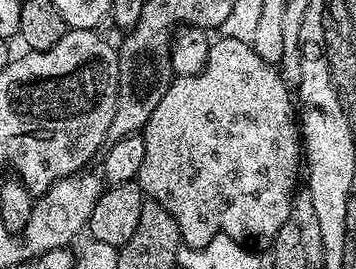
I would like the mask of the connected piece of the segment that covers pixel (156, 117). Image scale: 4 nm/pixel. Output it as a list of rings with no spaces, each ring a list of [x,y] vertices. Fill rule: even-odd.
[[[220,36],[218,39],[212,40],[209,59],[203,70],[192,77],[176,76],[171,82],[169,91],[165,91],[165,95],[161,95],[161,103],[157,103],[157,107],[153,107],[153,115],[149,115],[149,123],[141,134],[145,143],[145,160],[141,162],[137,184],[143,188],[144,194],[150,200],[161,203],[161,207],[165,207],[165,211],[169,211],[169,215],[173,215],[179,228],[179,240],[186,248],[205,247],[205,243],[209,243],[209,239],[213,239],[219,233],[251,247],[259,247],[255,245],[270,247],[277,239],[277,231],[281,231],[281,227],[286,221],[292,220],[293,206],[297,196],[295,184],[298,181],[300,184],[301,181],[301,125],[297,120],[297,105],[293,100],[292,90],[291,93],[287,90],[287,85],[283,82],[279,71],[276,66],[265,63],[265,59],[261,59],[261,55],[257,55],[254,44]]]

